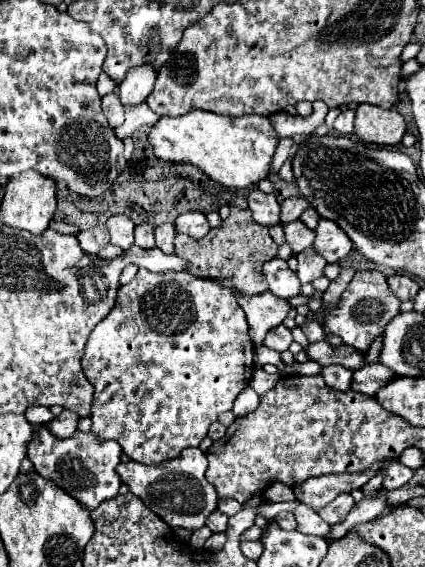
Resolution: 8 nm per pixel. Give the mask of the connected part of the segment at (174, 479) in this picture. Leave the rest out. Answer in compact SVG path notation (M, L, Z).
M199 447L183 449L179 457L163 461L161 465L141 465L137 461L127 461L117 467L117 473L123 483L129 485L131 493L141 497L141 501L153 509L167 525L199 529L205 525L207 513L217 507L217 493L213 485L205 479L207 457Z

